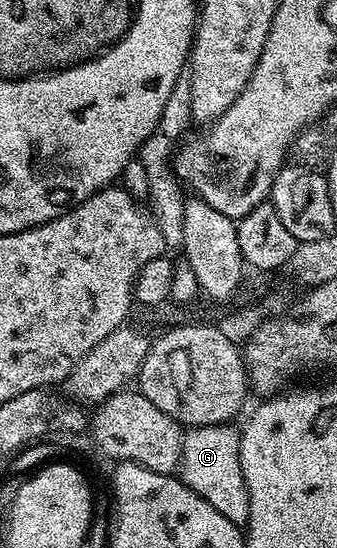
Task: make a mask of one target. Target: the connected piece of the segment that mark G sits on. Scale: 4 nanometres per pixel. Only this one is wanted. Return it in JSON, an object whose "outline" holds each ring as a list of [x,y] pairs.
{"outline":[[[230,424],[187,429],[182,440],[180,477],[188,488],[192,488],[192,492],[208,500],[216,512],[228,516],[232,524],[242,528],[250,518],[250,493],[240,468],[238,435],[239,431]]]}

